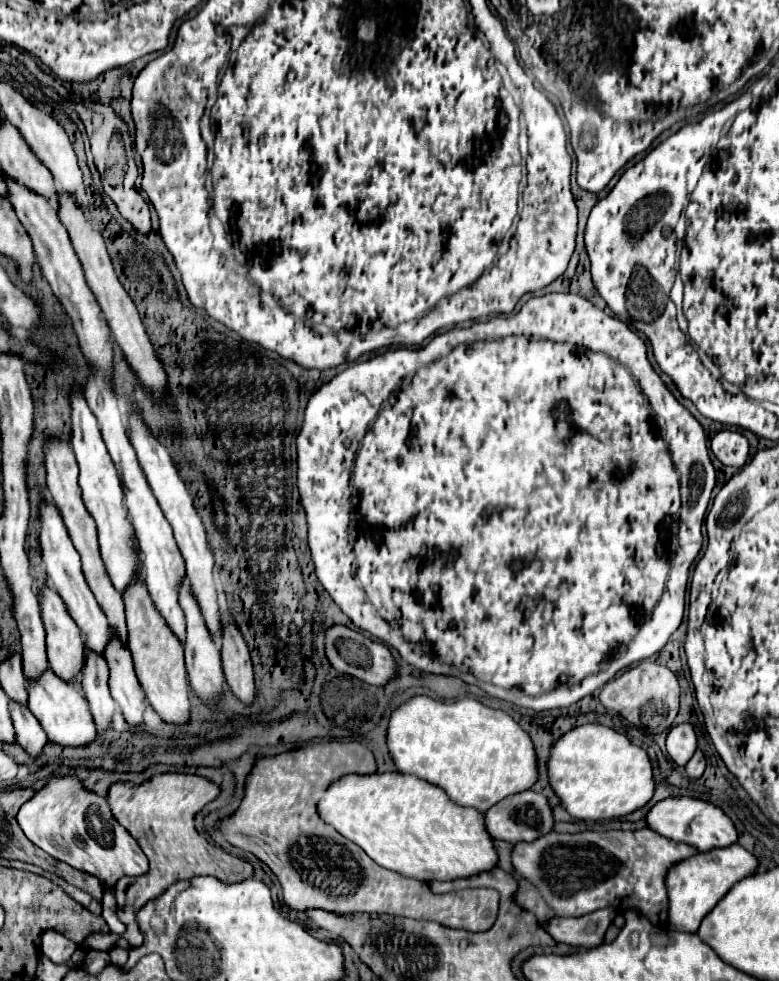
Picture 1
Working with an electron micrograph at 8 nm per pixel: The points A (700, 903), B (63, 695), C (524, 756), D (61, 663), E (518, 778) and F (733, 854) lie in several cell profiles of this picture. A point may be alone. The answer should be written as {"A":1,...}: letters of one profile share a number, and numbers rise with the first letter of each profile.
{"A":1,"B":2,"C":3,"D":4,"E":3,"F":1}

